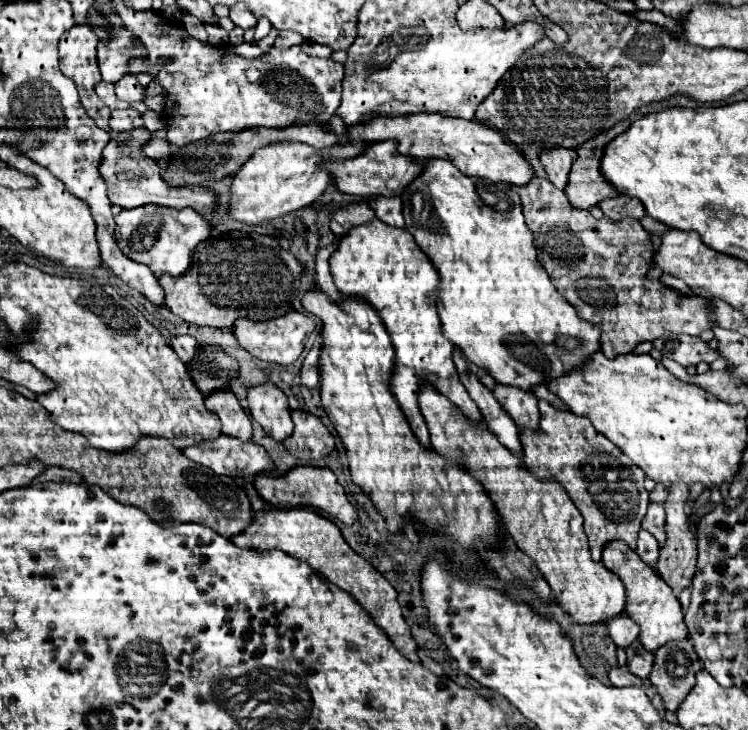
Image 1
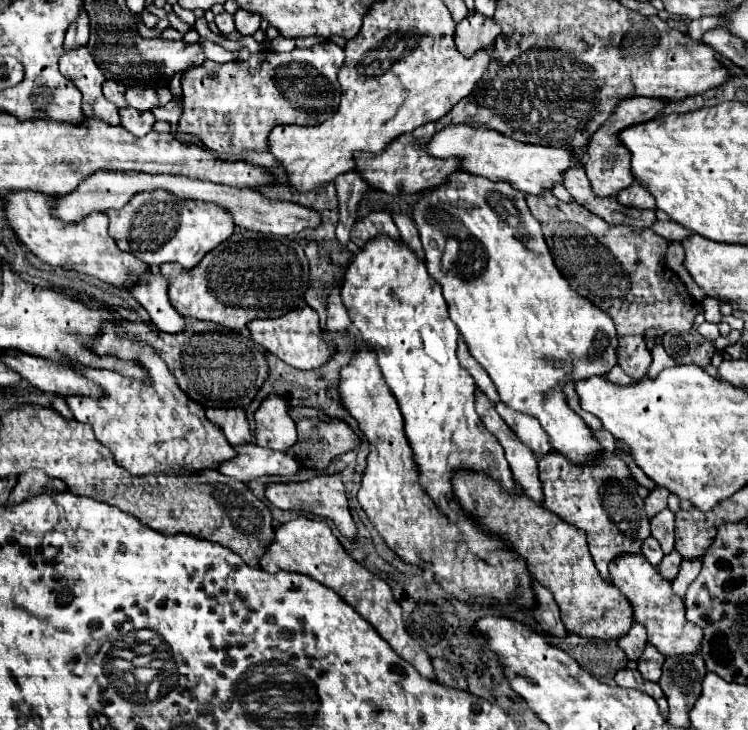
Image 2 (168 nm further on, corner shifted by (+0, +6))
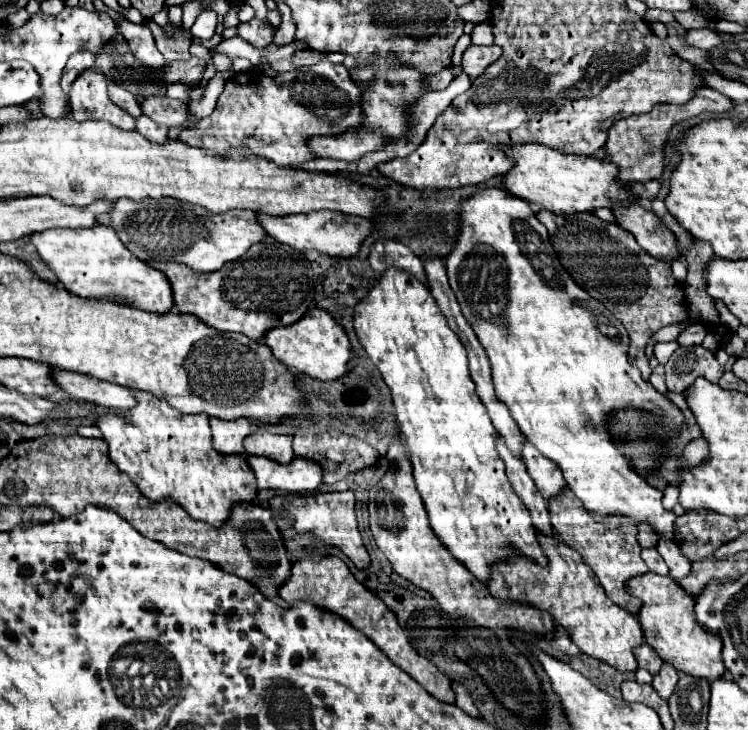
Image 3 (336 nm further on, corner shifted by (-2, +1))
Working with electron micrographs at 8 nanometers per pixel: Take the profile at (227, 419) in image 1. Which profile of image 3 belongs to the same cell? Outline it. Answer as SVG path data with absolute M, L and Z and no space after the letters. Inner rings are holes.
M211 417L211 431L213 431L213 447L219 453L235 453L235 455L243 455L243 439L249 435L251 431L251 421L249 419L233 419L233 421L225 421L225 419L217 419Z

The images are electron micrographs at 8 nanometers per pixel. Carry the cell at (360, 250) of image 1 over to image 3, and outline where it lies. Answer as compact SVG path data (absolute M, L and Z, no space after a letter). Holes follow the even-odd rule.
M391 267L387 275L381 275L371 285L367 299L355 305L353 325L359 343L381 371L385 385L391 389L399 429L407 439L417 491L423 497L431 529L437 537L447 545L453 557L481 581L487 581L491 565L497 559L507 557L511 547L545 565L547 559L537 543L531 515L523 501L517 499L505 475L505 465L495 449L497 431L475 393L463 343L459 343L459 337L449 329L429 287L419 283L413 275L407 275L407 271L395 271L395 267Z

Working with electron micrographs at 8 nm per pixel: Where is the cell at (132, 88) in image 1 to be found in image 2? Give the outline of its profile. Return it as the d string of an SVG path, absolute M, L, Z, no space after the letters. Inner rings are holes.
M131 86L125 92L125 98L129 102L129 106L145 112L145 110L153 110L159 106L159 98L157 92L153 88L141 88L141 86Z

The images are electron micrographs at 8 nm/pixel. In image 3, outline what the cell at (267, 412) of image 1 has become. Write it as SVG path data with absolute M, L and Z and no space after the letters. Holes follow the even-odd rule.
M259 433L259 435L247 437L245 453L247 455L263 455L263 457L275 459L279 463L289 463L295 457L289 435L269 435L269 433Z

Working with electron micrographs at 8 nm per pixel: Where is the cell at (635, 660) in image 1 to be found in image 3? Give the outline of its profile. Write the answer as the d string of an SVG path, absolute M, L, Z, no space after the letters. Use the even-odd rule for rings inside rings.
M663 663L659 673L653 675L653 683L651 685L659 693L661 699L669 699L673 689L675 689L677 679L679 679L679 673L675 671L675 667L671 667L671 663Z

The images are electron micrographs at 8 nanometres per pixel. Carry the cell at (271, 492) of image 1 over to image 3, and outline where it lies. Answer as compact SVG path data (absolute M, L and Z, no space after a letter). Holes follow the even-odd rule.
M331 491L331 493L315 493L307 497L275 497L269 501L273 511L273 521L277 523L279 531L285 537L295 537L297 533L311 533L315 541L323 541L325 545L339 547L359 569L369 567L369 553L361 541L357 519L355 519L355 495L353 491ZM293 499L299 499L301 503L295 505Z

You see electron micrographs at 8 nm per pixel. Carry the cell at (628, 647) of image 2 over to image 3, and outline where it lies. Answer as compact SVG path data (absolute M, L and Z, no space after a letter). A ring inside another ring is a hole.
M643 643L643 645L639 645L639 647L635 647L635 659L637 659L637 663L639 663L639 667L643 667L643 669L647 669L649 673L657 673L659 671L659 667L661 667L661 657L647 645L647 643Z

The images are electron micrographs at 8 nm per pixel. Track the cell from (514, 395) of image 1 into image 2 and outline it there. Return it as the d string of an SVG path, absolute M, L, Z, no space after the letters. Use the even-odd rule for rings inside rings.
M499 402L495 406L495 410L499 412L499 416L505 420L505 424L515 432L515 436L527 444L531 448L531 452L535 454L535 458L543 458L547 454L553 452L553 448L549 446L549 438L545 438L545 432L541 430L541 424L531 418L531 416L525 416L509 406L505 406L503 402Z

